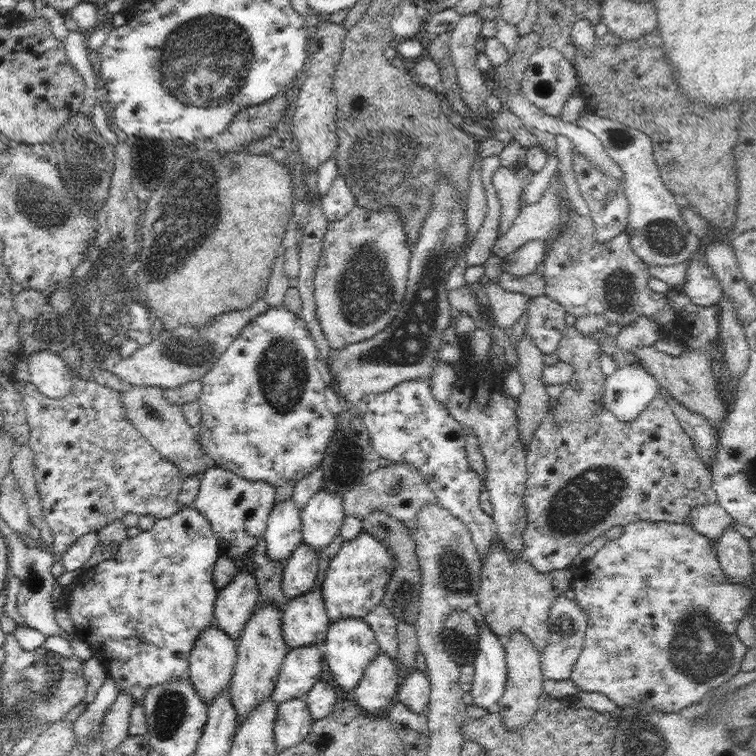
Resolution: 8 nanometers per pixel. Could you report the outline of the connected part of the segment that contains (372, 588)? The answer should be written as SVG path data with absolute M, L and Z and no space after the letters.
M363 530L358 537L342 542L340 550L330 560L320 588L330 620L340 620L344 617L364 618L374 606L382 603L392 574L394 557L388 551L388 545L370 531Z

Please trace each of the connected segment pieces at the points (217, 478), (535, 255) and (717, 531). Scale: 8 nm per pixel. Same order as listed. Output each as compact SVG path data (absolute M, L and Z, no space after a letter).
M211 464L201 473L200 488L193 506L210 521L212 532L218 539L220 556L239 564L247 563L246 555L254 556L258 539L264 537L268 516L276 504L275 494L276 487L270 483L242 478L216 464Z
M530 240L522 244L520 248L502 258L502 270L519 277L540 272L549 244L550 242L542 240Z
M707 504L693 509L692 526L710 541L716 542L728 525L735 525L733 518L719 504Z

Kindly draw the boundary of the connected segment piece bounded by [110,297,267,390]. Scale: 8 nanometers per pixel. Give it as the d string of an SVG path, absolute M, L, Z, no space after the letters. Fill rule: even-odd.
M262 297L246 309L220 313L210 323L200 327L184 325L174 331L163 329L158 338L140 346L130 356L121 357L110 372L133 386L156 386L162 390L180 388L196 380L202 381L230 344L240 336L242 329L266 309L266 299Z

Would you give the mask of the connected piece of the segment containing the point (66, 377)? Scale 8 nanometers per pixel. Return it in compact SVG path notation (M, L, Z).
M42 350L27 357L22 356L30 372L29 384L47 399L62 399L71 392L69 369L60 354Z

